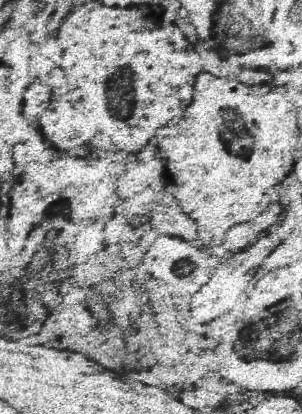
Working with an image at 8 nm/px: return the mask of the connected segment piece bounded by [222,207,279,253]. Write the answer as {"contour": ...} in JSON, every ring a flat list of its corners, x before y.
{"contour":[[268,207,268,209,266,209,264,213,260,213,256,219,248,221,248,223,234,225,234,227,226,233,226,239,224,239,222,247,228,249,228,251,232,251,232,253,238,253,238,251,242,251,242,249,248,249,248,247,254,245,264,233,267,233,274,223,278,222,279,218,273,213,270,213]]}

